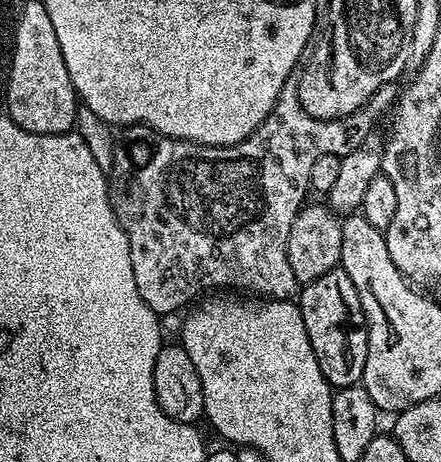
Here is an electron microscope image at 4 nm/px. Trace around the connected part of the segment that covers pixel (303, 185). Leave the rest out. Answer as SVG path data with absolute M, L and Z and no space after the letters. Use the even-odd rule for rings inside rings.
M290 83L283 86L279 91L279 99L275 99L275 107L259 123L259 127L247 139L243 139L234 145L197 145L194 141L180 141L177 137L165 137L149 129L146 125L131 125L120 130L114 144L114 167L113 172L108 174L109 202L115 211L115 219L123 227L127 235L127 243L131 247L131 267L135 271L135 287L139 287L139 295L143 295L143 303L151 307L158 315L173 313L181 309L192 297L200 298L204 289L217 289L213 291L241 291L246 289L246 294L260 295L265 299L289 299L298 292L299 283L295 279L295 271L291 271L291 263L287 263L287 235L291 235L291 223L295 223L295 215L301 206L306 204L310 196L309 180L311 179L311 166L323 155L335 155L346 157L351 151L355 151L360 145L370 140L369 132L373 124L381 117L385 105L380 96L372 97L361 108L356 109L350 116L342 119L315 119L299 103L296 84Z

